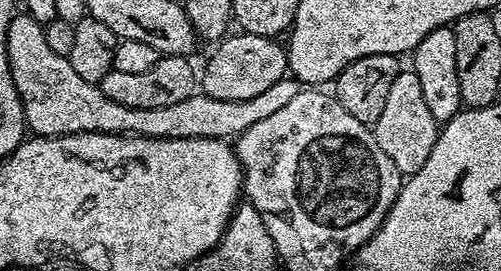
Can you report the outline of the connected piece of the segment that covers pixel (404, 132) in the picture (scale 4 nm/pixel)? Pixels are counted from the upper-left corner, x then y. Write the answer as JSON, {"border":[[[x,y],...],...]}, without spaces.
{"border":[[[399,70],[396,82],[388,93],[388,99],[380,118],[372,125],[376,142],[380,142],[380,150],[392,158],[396,170],[403,177],[409,178],[422,169],[428,162],[428,154],[432,154],[432,146],[436,146],[436,138],[440,131],[440,122],[432,118],[428,106],[424,102],[424,93],[420,87],[420,78],[416,78],[413,70]]]}

